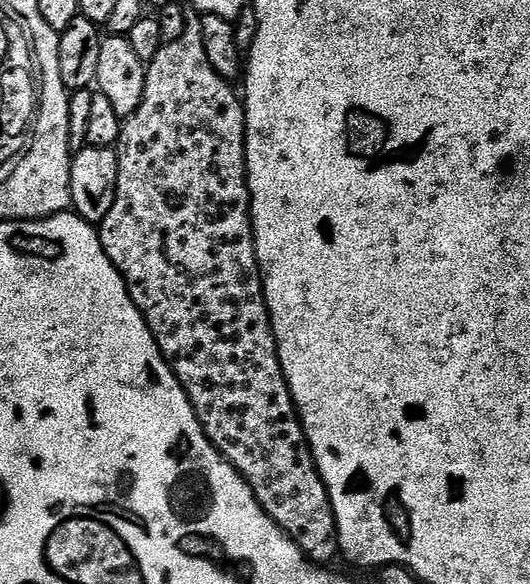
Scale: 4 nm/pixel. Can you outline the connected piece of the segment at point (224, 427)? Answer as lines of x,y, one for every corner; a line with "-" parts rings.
188,16
184,33
176,42
162,45
155,58
146,62
146,67
145,95
141,99
141,107
132,117
124,120
119,136
121,148
118,150
119,174
115,202
109,215
105,215
103,222
97,226
99,238
105,247
105,255
109,255
109,259
127,284
129,295
147,320
147,325
157,339
160,351
163,352
163,358
171,365
171,370
177,375
181,387
187,392
191,406
199,416
199,422
203,424
205,435
218,447
230,465
245,478
253,495
257,495
263,510
294,539
304,555
315,564
326,566
334,557
340,556
339,532
327,488
318,467
315,466
311,449
307,446
307,437
303,433
302,423
299,422
299,412
295,409
295,401
283,374
271,326
271,312
267,310
267,300
263,297
263,274
259,272
255,236
251,230
251,196
247,186
247,115
244,102
236,86
217,75
217,71
213,71
213,63
209,63
209,55
205,55
202,16

